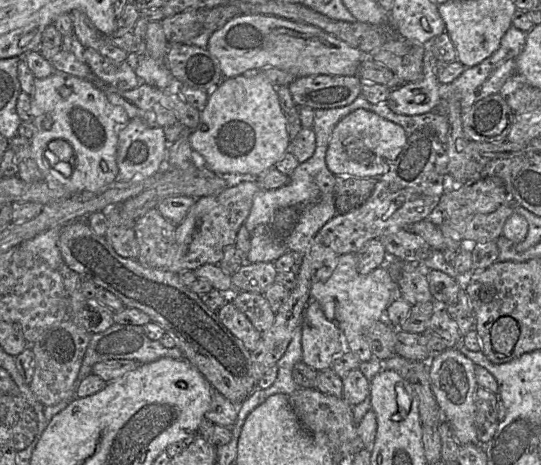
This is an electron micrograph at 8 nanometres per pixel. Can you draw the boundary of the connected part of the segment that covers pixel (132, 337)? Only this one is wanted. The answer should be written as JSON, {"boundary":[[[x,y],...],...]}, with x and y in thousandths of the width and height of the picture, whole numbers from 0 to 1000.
{"boundary":[[[211,695],[192,714],[170,718],[146,796],[140,834],[150,817],[170,802],[170,789],[177,781],[211,772],[231,772],[257,776],[261,783],[266,783],[305,768],[327,774],[342,772],[338,759],[327,746],[307,748],[294,731],[285,733],[274,727],[262,701]]]}

